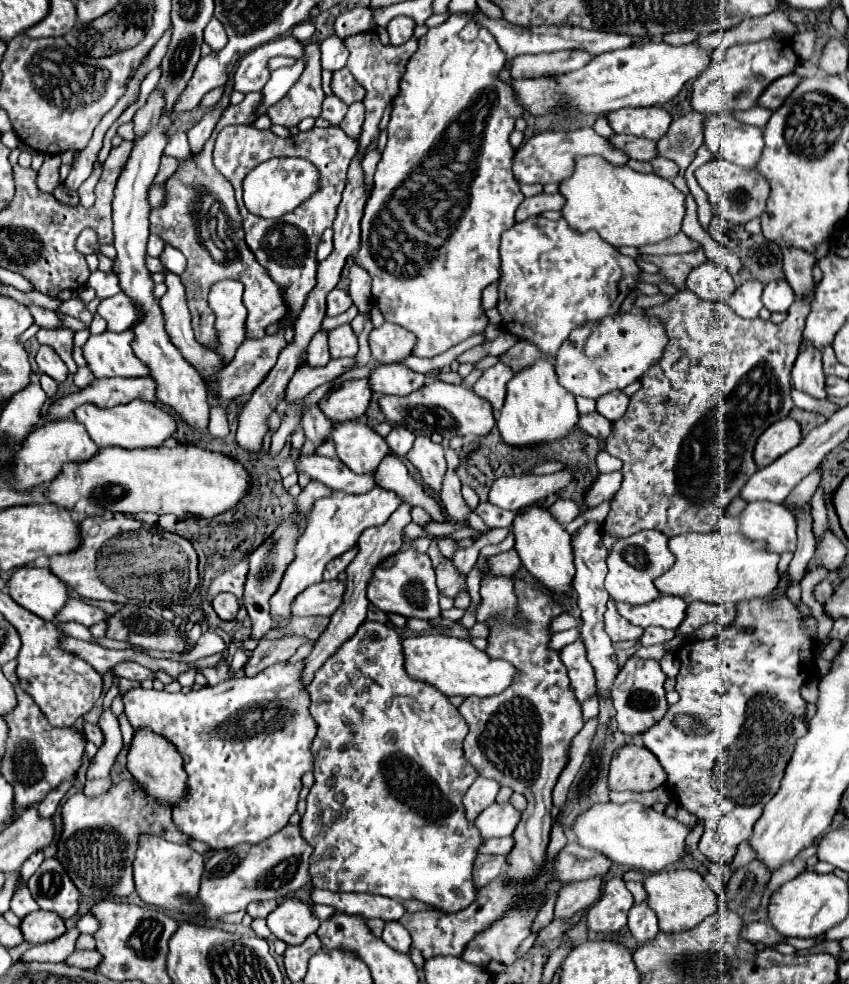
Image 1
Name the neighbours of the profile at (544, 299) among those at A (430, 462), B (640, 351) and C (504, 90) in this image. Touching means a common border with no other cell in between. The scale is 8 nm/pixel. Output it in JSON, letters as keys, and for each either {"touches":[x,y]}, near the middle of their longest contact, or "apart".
{"A":"apart","B":{"touches":[579,326]},"C":{"touches":[499,250]}}

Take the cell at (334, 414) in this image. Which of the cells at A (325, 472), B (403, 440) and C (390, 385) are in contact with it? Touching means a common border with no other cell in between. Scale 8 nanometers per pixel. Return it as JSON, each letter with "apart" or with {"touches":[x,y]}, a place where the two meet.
{"A":"apart","B":"apart","C":{"touches":[368,384]}}

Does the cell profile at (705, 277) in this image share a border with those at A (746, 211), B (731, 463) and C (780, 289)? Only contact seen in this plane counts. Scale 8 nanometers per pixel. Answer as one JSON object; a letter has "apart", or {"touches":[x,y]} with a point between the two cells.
{"A":"apart","B":{"touches":[705,299]},"C":"apart"}

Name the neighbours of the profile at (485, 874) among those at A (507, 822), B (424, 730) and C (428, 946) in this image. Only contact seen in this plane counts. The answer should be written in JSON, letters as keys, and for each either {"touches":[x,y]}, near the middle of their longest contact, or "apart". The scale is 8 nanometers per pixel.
{"A":"apart","B":{"touches":[473,870]},"C":{"touches":[490,881]}}

